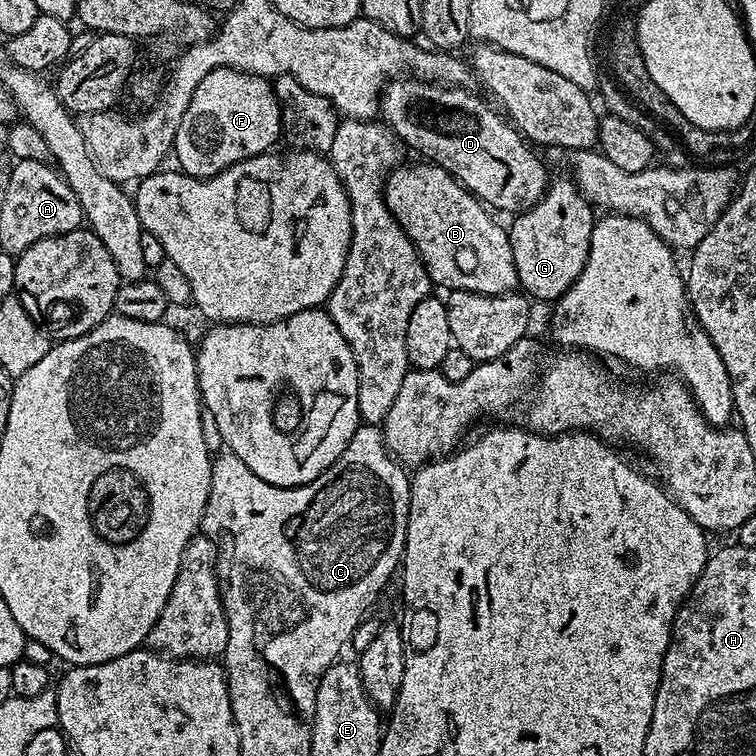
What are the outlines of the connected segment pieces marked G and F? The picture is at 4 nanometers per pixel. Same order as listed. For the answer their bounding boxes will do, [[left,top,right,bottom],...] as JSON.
[[508,179,593,301],[174,68,282,180]]

